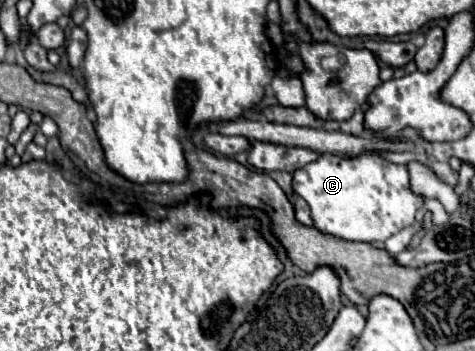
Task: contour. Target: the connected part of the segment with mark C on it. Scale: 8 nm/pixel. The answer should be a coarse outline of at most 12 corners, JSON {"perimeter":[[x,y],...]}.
{"perimeter":[[322,154],[292,174],[314,228],[384,242],[424,204],[404,164]]}

